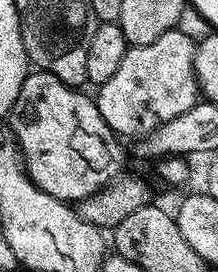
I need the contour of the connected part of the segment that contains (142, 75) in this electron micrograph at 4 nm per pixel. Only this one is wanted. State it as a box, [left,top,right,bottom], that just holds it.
[95,30,199,138]

